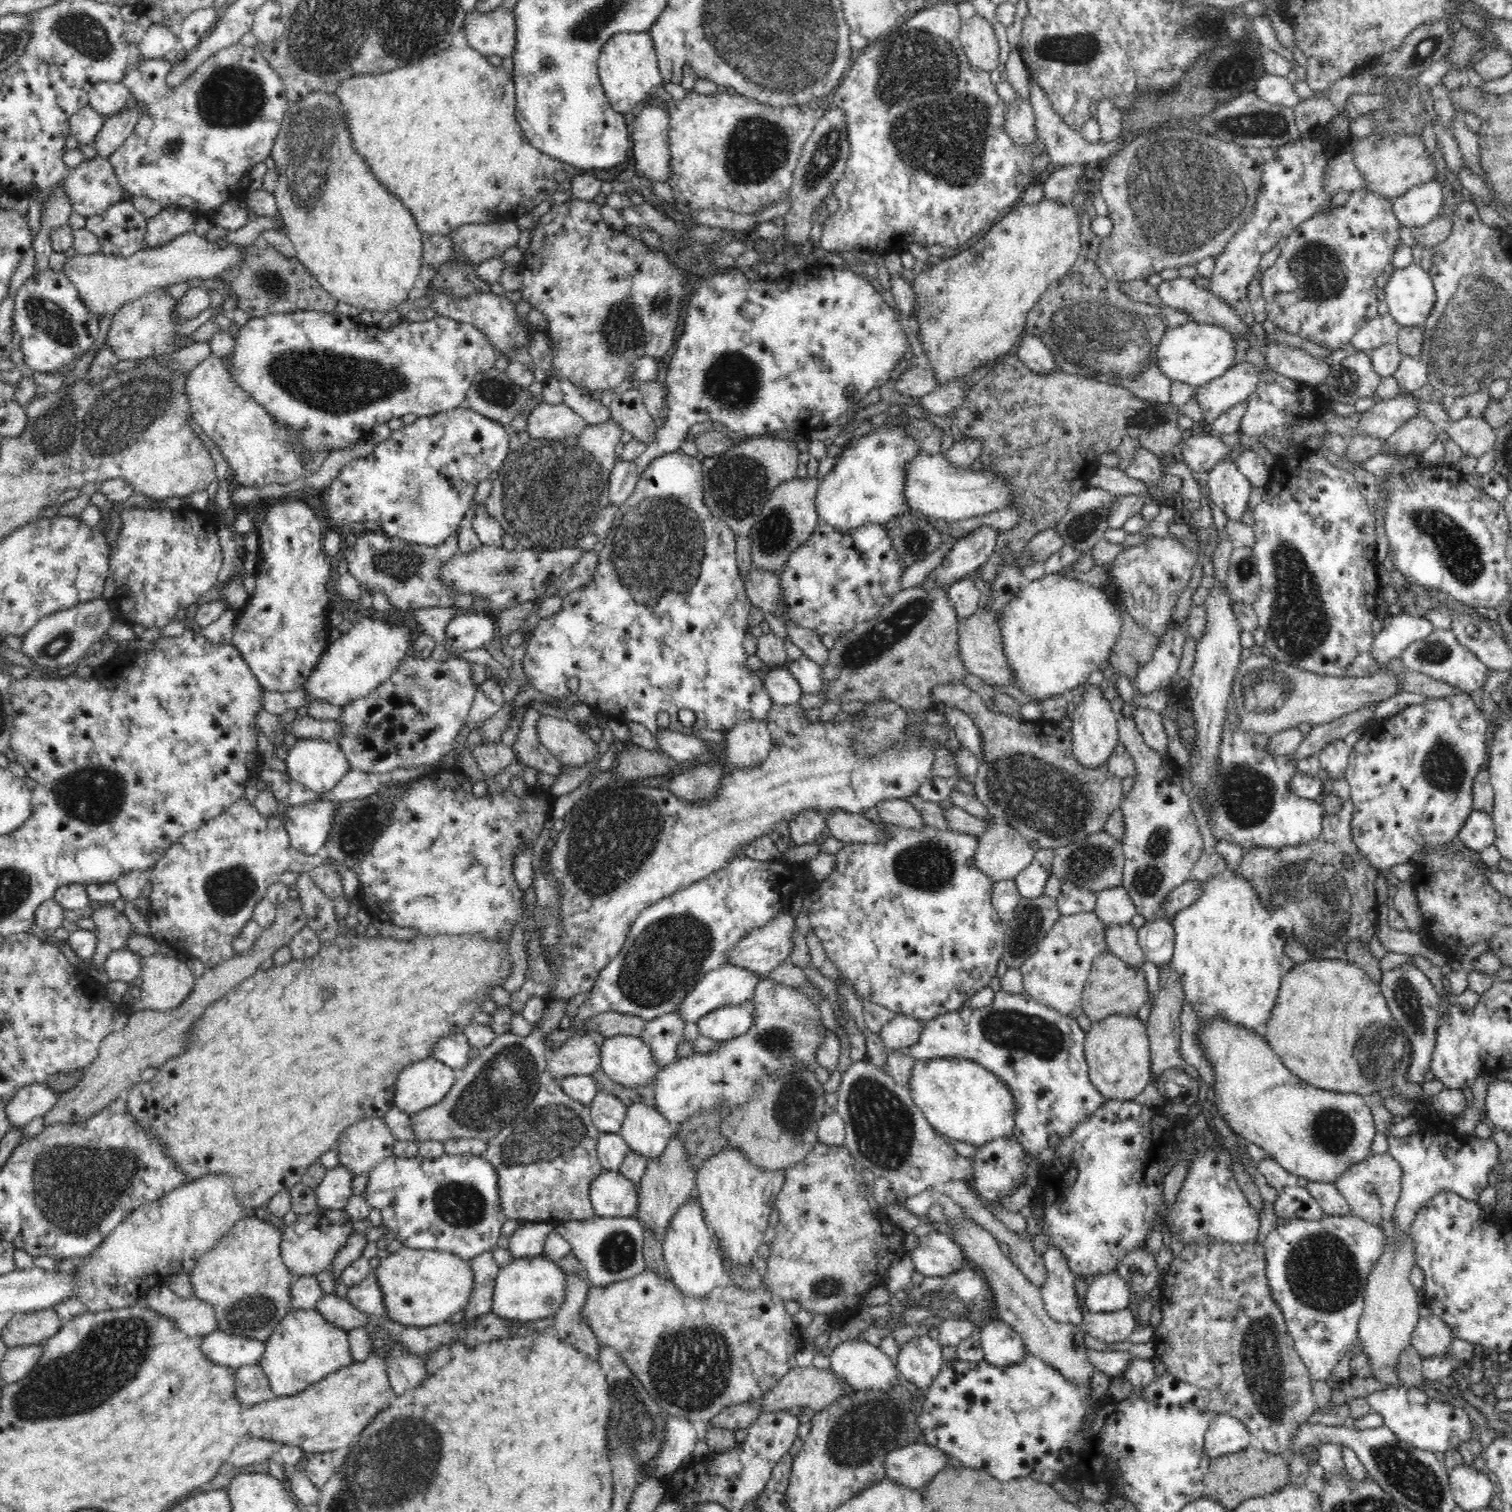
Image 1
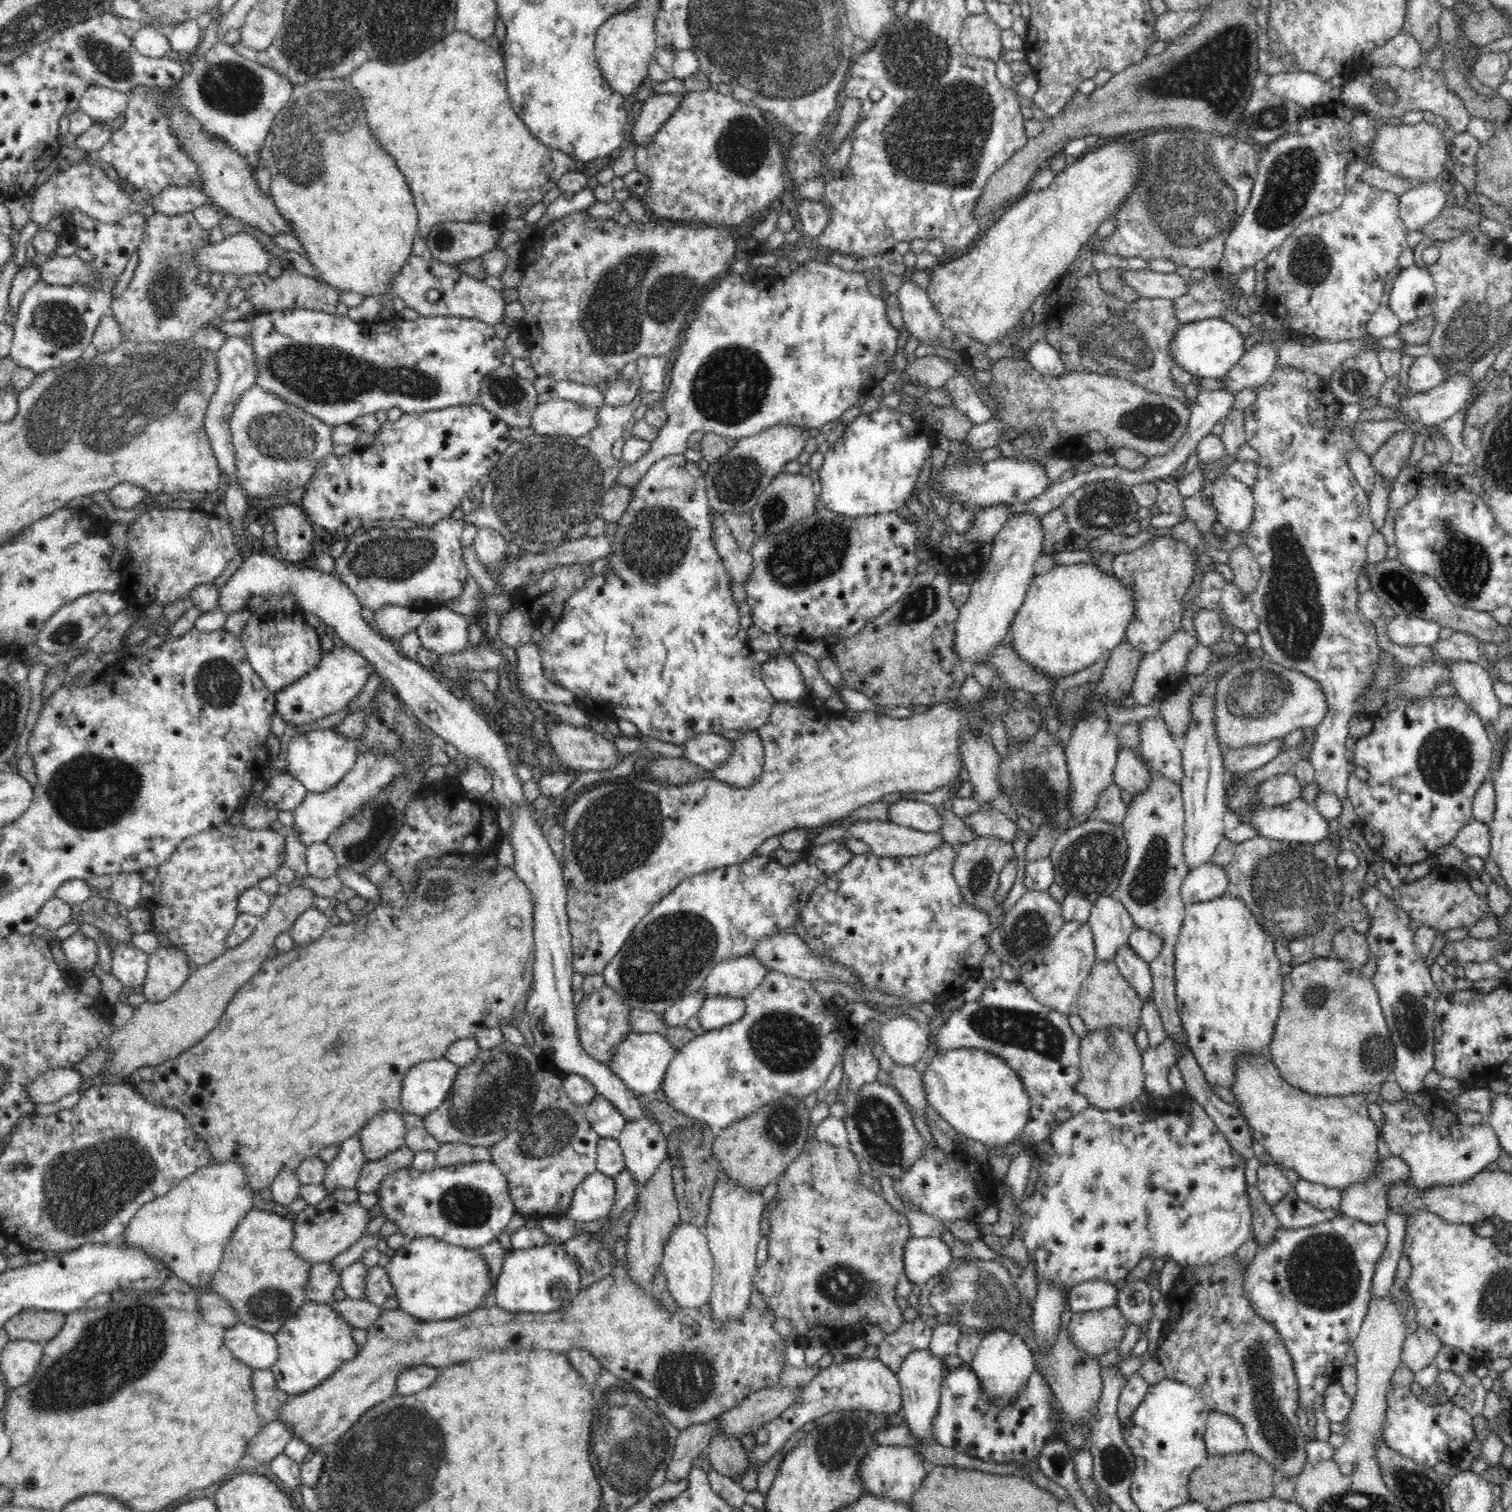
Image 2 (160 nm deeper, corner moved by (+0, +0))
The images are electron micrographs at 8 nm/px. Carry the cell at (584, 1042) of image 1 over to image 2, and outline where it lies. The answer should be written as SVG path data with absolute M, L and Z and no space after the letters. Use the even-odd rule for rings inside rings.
M604 983L599 989L595 989L588 995L584 995L575 1009L576 1026L578 1029L578 1037L580 1037L580 1045L584 1047L584 1051L594 1060L608 1063L612 1060L612 1056L616 1054L616 1046L632 1033L632 1025L630 1025L630 1012L632 1006L622 999L622 995L612 989L608 984Z

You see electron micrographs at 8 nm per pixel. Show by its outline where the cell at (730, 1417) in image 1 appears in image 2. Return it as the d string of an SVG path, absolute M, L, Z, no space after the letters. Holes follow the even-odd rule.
M715 1419L681 1430L673 1448L673 1461L666 1468L666 1480L680 1482L688 1478L693 1467L692 1461L706 1451L712 1437L718 1434L718 1430L720 1429Z

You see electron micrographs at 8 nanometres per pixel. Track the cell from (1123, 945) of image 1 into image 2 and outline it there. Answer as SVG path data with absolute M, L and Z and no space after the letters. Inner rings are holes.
M1128 944L1117 953L1114 961L1120 974L1131 984L1143 1004L1153 1000L1154 985L1149 963L1138 957Z

